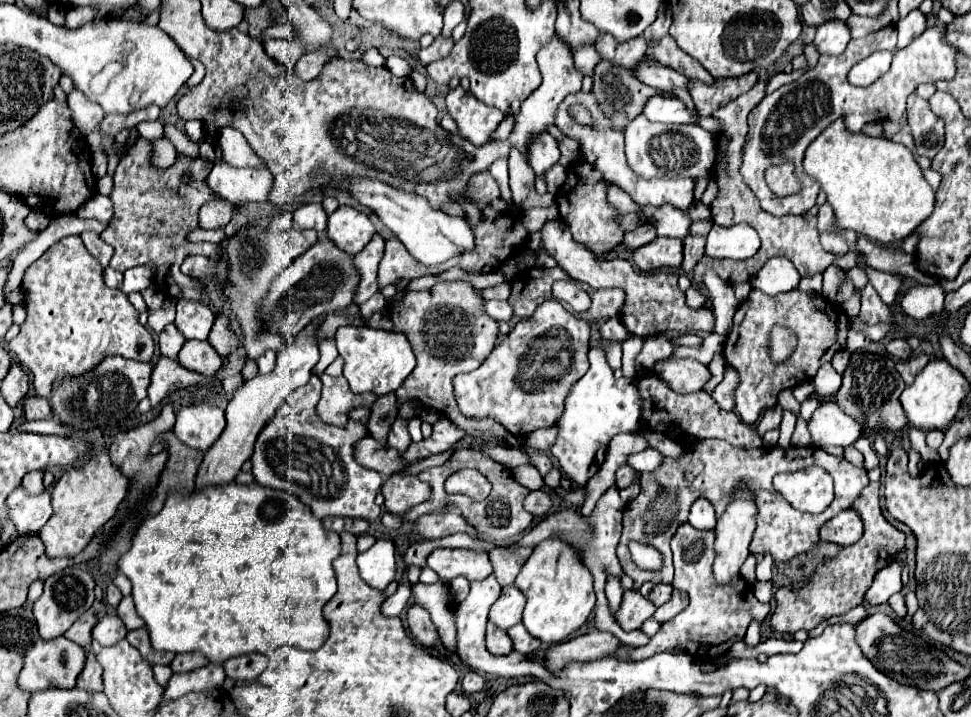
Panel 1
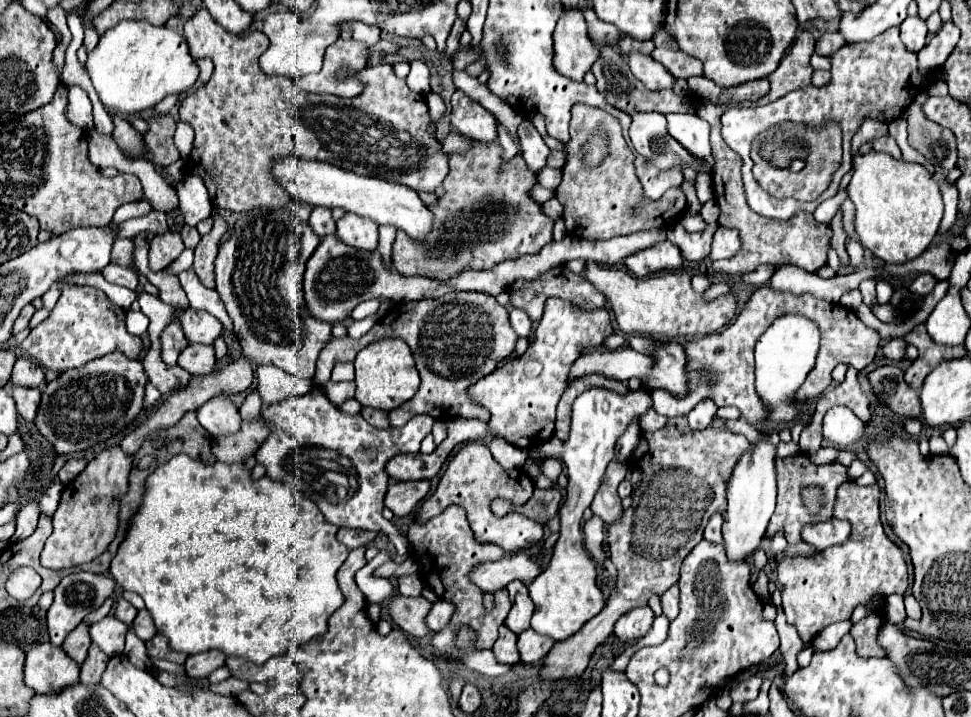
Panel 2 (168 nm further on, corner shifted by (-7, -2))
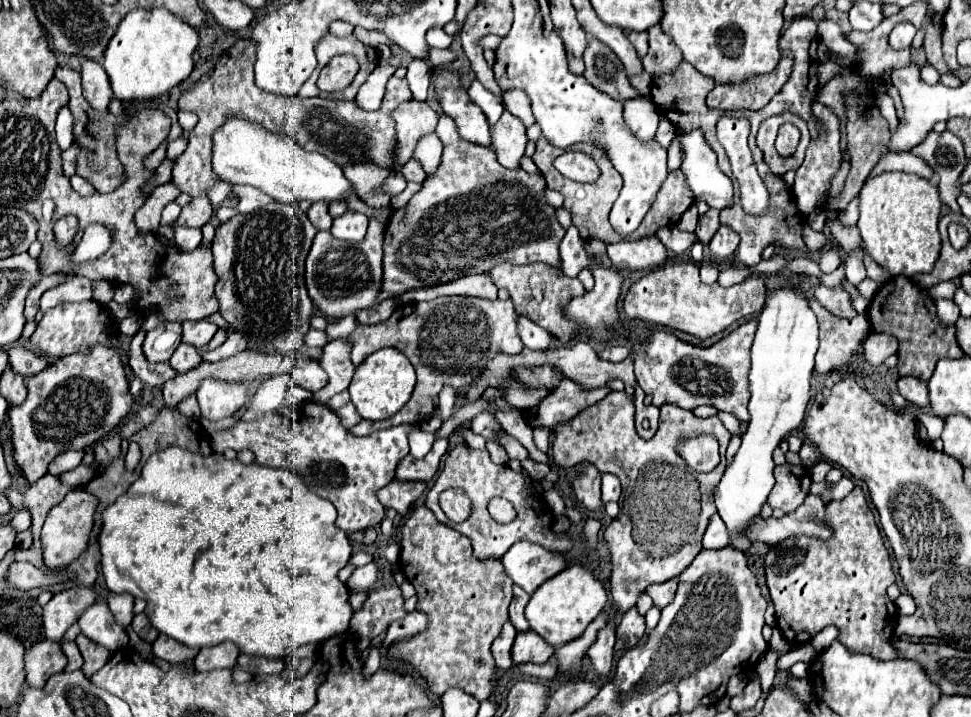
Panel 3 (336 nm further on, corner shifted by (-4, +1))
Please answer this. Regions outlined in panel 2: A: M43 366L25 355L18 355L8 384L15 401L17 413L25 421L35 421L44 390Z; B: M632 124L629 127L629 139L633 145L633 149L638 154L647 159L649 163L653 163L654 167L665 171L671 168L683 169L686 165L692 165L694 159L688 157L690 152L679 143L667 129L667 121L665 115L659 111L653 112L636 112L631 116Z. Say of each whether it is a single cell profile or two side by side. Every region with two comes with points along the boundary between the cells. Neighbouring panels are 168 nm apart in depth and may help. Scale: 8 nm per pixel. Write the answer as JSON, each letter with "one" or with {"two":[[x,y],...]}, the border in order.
{"A":{"two":[[43,385],[35,387],[10,387]]},"B":"one"}

